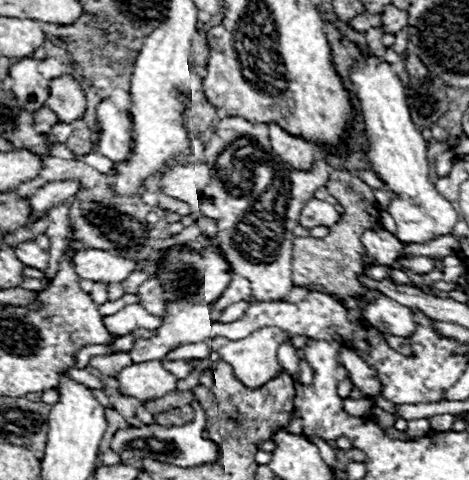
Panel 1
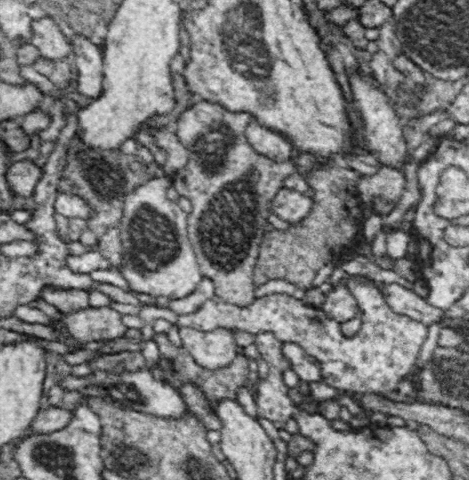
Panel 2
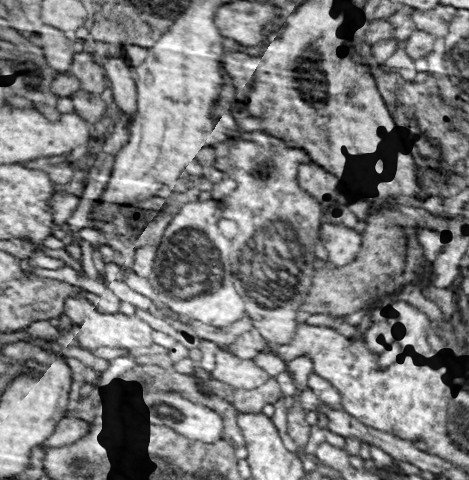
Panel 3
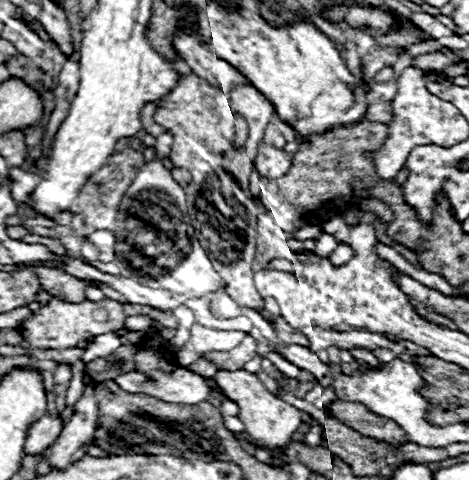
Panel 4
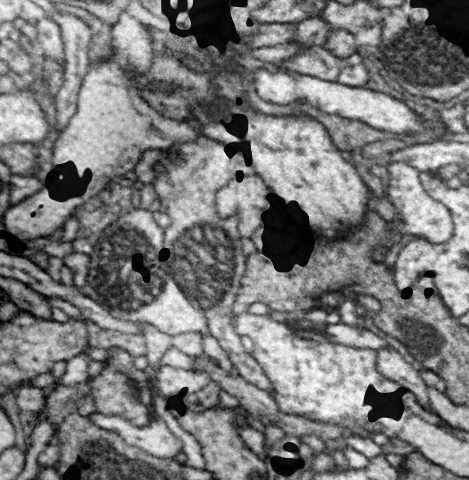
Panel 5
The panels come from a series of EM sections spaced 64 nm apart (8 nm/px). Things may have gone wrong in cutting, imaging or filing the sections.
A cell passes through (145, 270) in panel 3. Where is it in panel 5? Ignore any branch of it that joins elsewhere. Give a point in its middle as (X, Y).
(79, 263)

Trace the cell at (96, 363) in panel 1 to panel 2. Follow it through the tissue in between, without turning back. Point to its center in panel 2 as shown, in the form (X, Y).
(65, 300)

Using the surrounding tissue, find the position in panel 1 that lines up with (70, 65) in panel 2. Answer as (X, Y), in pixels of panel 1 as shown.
(84, 123)

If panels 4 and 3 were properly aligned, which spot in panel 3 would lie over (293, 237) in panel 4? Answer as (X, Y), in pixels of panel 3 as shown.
(353, 322)

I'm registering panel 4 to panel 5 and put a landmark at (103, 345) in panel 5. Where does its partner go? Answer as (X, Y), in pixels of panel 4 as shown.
(135, 317)

